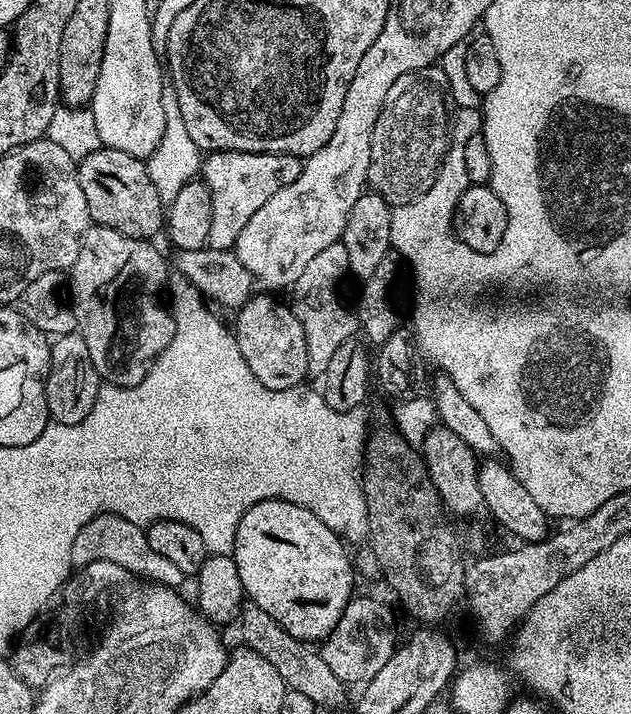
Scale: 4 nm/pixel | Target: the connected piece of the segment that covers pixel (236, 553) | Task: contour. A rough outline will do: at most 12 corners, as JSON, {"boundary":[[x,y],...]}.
{"boundary":[[310,510],[242,514],[244,594],[322,642],[354,595],[345,541]]}

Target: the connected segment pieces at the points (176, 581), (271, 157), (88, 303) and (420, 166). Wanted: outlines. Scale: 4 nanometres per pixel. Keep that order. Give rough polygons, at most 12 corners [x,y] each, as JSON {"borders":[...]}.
{"borders":[[[111,510],[72,543],[73,565],[107,560],[179,589],[178,566],[150,550],[141,525]],[[209,151],[208,247],[229,251],[301,157]],[[92,224],[70,303],[96,371],[140,381],[173,334],[170,264]],[[440,66],[402,74],[374,122],[366,184],[395,206],[450,145]]]}

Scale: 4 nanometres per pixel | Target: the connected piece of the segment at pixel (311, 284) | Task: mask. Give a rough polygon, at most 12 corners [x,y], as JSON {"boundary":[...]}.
{"boundary":[[343,242],[326,246],[290,289],[306,357],[323,366],[358,332],[336,293]]}

